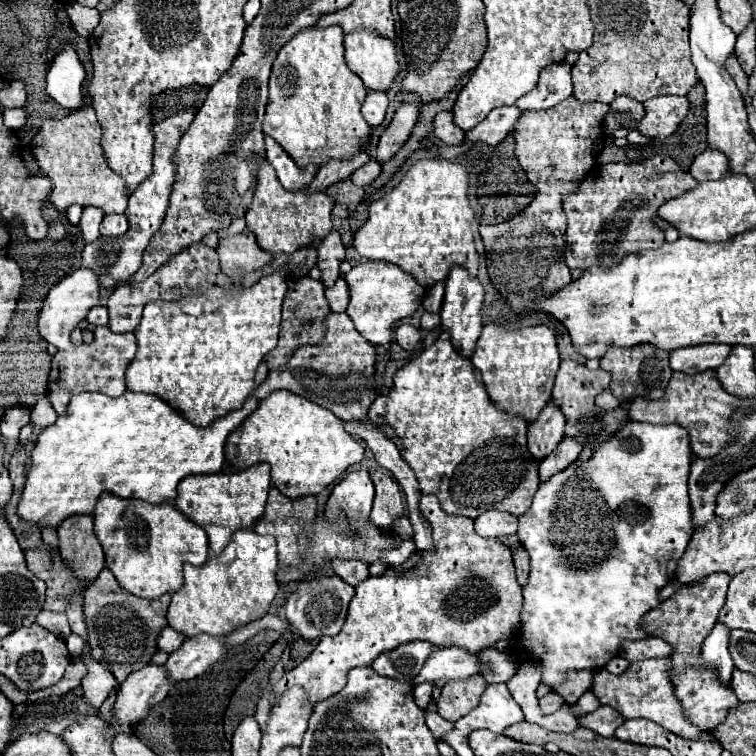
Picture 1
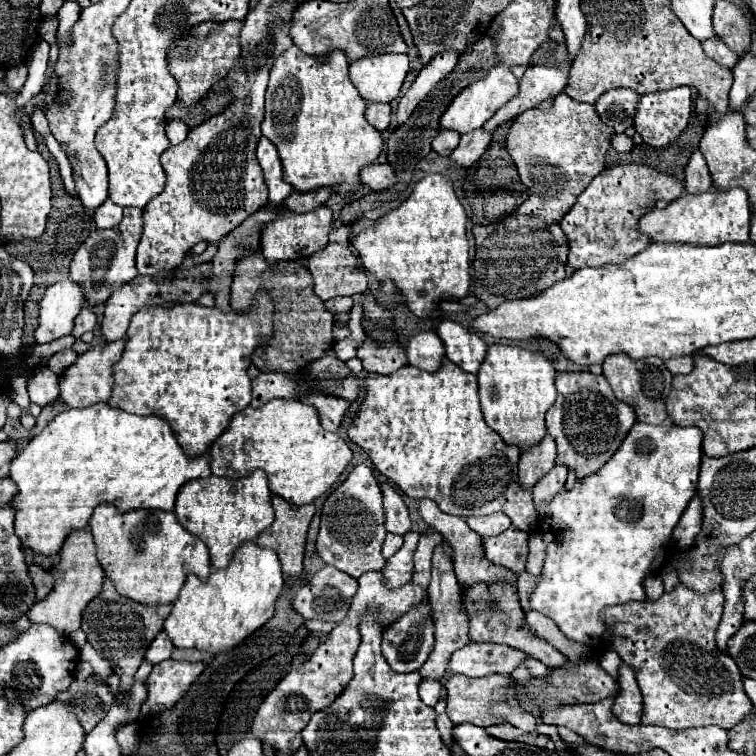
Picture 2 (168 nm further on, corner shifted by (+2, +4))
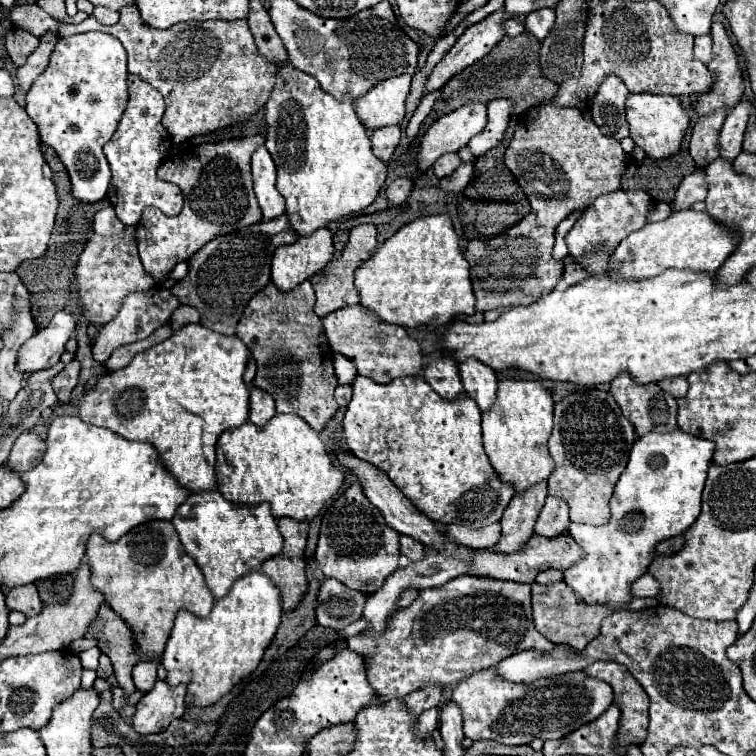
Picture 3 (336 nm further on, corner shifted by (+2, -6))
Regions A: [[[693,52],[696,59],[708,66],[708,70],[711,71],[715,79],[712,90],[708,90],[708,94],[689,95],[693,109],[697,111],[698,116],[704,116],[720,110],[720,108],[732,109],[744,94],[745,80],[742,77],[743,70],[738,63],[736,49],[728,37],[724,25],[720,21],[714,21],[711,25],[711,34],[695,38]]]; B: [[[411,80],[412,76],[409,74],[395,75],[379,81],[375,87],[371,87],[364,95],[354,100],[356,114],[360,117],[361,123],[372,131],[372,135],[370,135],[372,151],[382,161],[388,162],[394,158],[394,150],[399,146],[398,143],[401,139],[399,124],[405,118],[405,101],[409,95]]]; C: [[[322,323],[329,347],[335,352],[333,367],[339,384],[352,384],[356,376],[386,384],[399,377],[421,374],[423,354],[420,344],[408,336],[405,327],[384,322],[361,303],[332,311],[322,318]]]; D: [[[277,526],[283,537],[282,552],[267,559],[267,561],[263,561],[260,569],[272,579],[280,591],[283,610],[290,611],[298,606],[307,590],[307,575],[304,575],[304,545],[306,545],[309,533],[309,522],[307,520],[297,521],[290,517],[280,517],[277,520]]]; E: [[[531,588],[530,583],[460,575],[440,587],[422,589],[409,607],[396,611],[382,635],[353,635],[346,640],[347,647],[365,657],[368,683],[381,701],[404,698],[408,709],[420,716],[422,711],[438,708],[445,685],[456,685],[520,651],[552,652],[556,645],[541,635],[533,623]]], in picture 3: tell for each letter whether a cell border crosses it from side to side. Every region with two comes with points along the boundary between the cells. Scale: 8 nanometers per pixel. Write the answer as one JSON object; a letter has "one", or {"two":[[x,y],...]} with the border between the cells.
{"A":{"two":[[711,34],[712,58],[707,63],[708,65]]},"B":{"two":[[398,124],[377,126],[371,130]]},"C":{"two":[[335,354],[340,353],[349,358],[353,362],[358,375]]},"D":"one","E":{"two":[[443,685],[438,682],[428,683],[416,690],[411,690],[403,697]]}}

